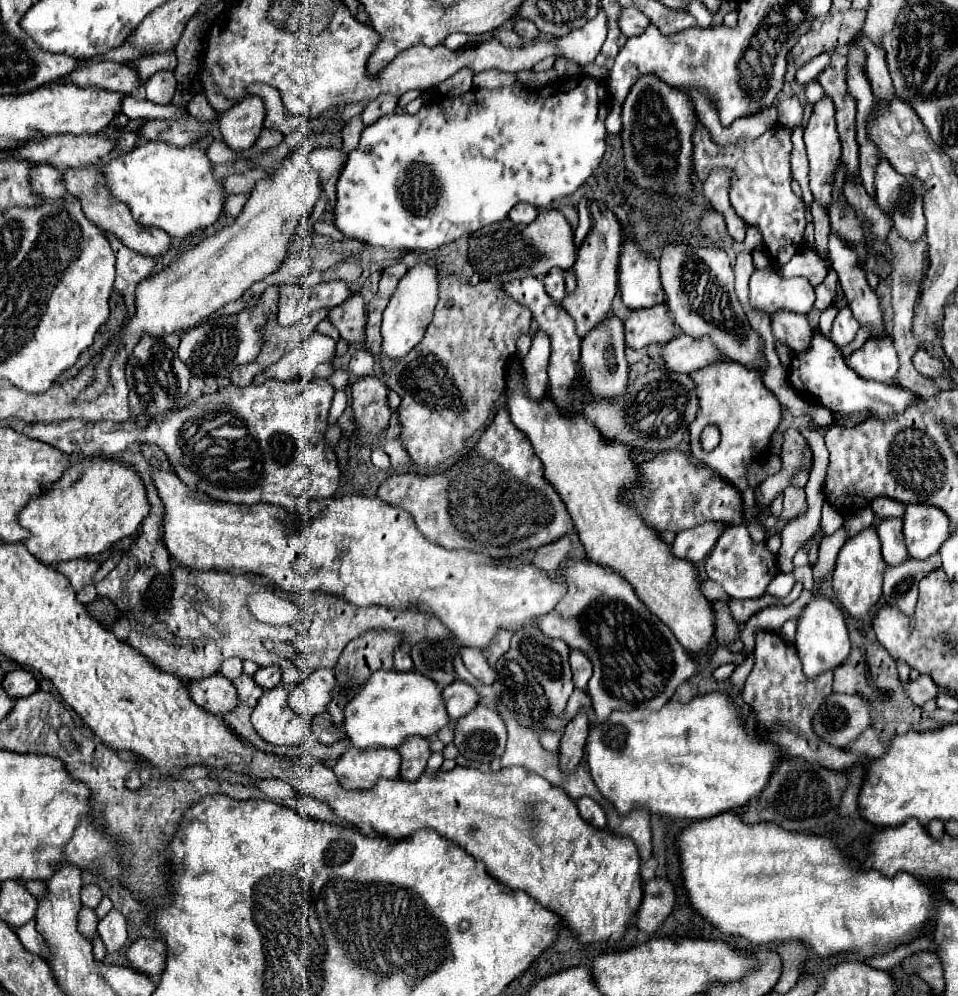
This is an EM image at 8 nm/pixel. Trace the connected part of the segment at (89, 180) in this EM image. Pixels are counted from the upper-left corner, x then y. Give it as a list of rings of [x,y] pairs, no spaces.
[[[78,168],[78,170],[66,170],[66,188],[72,196],[76,196],[84,206],[84,214],[86,218],[90,218],[90,222],[94,222],[98,228],[106,230],[106,232],[114,232],[128,248],[146,254],[146,256],[164,256],[170,248],[170,236],[154,226],[138,226],[138,222],[134,222],[130,210],[126,210],[126,206],[122,206],[122,202],[114,202],[114,198],[110,198],[110,190],[106,190],[106,182],[102,182],[102,174],[96,168]]]

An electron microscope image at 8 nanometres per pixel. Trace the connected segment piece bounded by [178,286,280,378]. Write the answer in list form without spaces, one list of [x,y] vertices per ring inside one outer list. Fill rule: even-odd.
[[[268,286],[252,308],[246,308],[238,314],[212,318],[210,322],[188,330],[186,334],[182,334],[178,356],[194,376],[230,376],[234,368],[252,362],[260,354],[260,348],[264,344],[264,326],[270,316],[278,314],[278,298],[278,286]]]

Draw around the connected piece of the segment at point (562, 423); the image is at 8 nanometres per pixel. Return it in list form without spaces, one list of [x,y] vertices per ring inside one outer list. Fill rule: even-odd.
[[[518,364],[510,366],[510,376],[508,376],[508,398],[506,398],[506,406],[510,410],[510,418],[514,422],[514,426],[526,434],[526,438],[530,440],[536,456],[542,460],[544,464],[544,476],[554,484],[554,488],[558,490],[562,502],[566,504],[578,536],[586,548],[588,560],[608,566],[612,568],[616,574],[620,574],[622,578],[626,578],[634,592],[638,594],[638,598],[652,610],[652,614],[656,614],[670,630],[674,630],[674,636],[678,638],[678,642],[688,650],[688,652],[698,652],[702,650],[712,634],[714,634],[714,610],[710,600],[706,600],[700,592],[700,578],[694,570],[694,564],[682,558],[674,558],[670,554],[670,546],[666,542],[660,540],[658,532],[650,526],[644,524],[644,520],[628,506],[620,500],[620,488],[622,486],[630,486],[630,482],[636,480],[634,476],[634,460],[632,460],[632,448],[622,444],[622,442],[606,442],[602,438],[602,434],[594,428],[594,424],[586,422],[586,418],[582,416],[570,416],[568,414],[560,414],[558,406],[552,402],[552,398],[548,396],[544,402],[530,402],[524,396],[524,388],[522,388],[522,372]]]

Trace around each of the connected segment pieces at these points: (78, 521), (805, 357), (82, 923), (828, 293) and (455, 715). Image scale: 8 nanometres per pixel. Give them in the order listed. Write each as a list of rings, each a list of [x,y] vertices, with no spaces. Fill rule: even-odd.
[[[78,454],[70,456],[70,468],[50,492],[32,498],[18,514],[18,522],[32,534],[24,546],[44,564],[96,556],[108,550],[118,540],[132,536],[150,510],[144,486],[132,468],[102,456],[76,458]]]
[[[814,326],[812,330],[810,346],[802,354],[794,354],[794,356],[796,358],[792,360],[788,370],[790,384],[798,392],[810,394],[832,412],[848,414],[848,412],[870,410],[878,418],[890,418],[914,402],[914,394],[910,390],[896,388],[892,384],[882,384],[882,382],[866,382],[864,378],[858,378],[858,374],[854,374],[854,370],[846,366],[842,354],[838,354],[838,348],[834,348],[834,342],[830,342],[830,338],[818,332],[818,326]]]
[[[82,908],[80,910],[80,920],[78,920],[78,930],[84,934],[84,938],[92,940],[96,936],[96,926],[98,926],[98,916],[92,908]]]
[[[830,270],[826,280],[820,286],[816,286],[816,302],[814,302],[816,310],[822,312],[832,306],[832,302],[836,298],[836,286],[838,286],[838,274],[834,270]]]
[[[456,680],[450,686],[446,686],[442,690],[442,696],[444,696],[444,704],[446,704],[450,720],[462,718],[470,710],[474,710],[476,704],[478,704],[476,690],[470,684],[462,682],[462,680]]]

